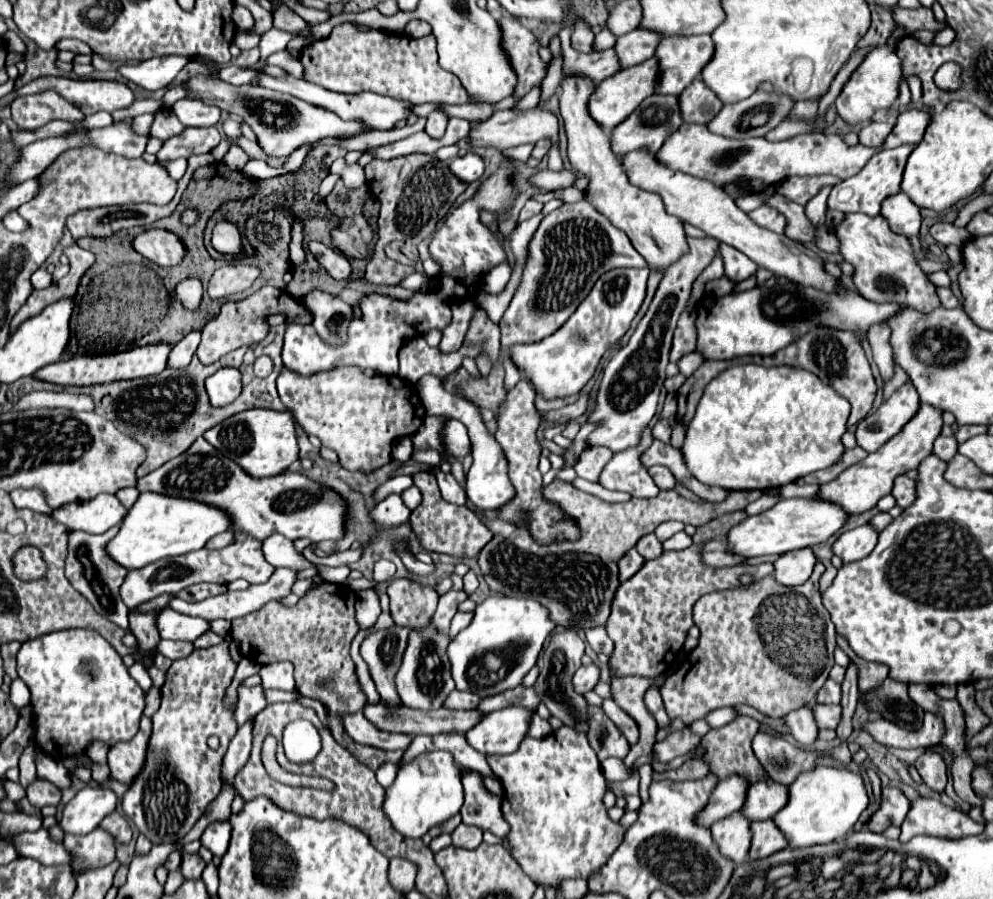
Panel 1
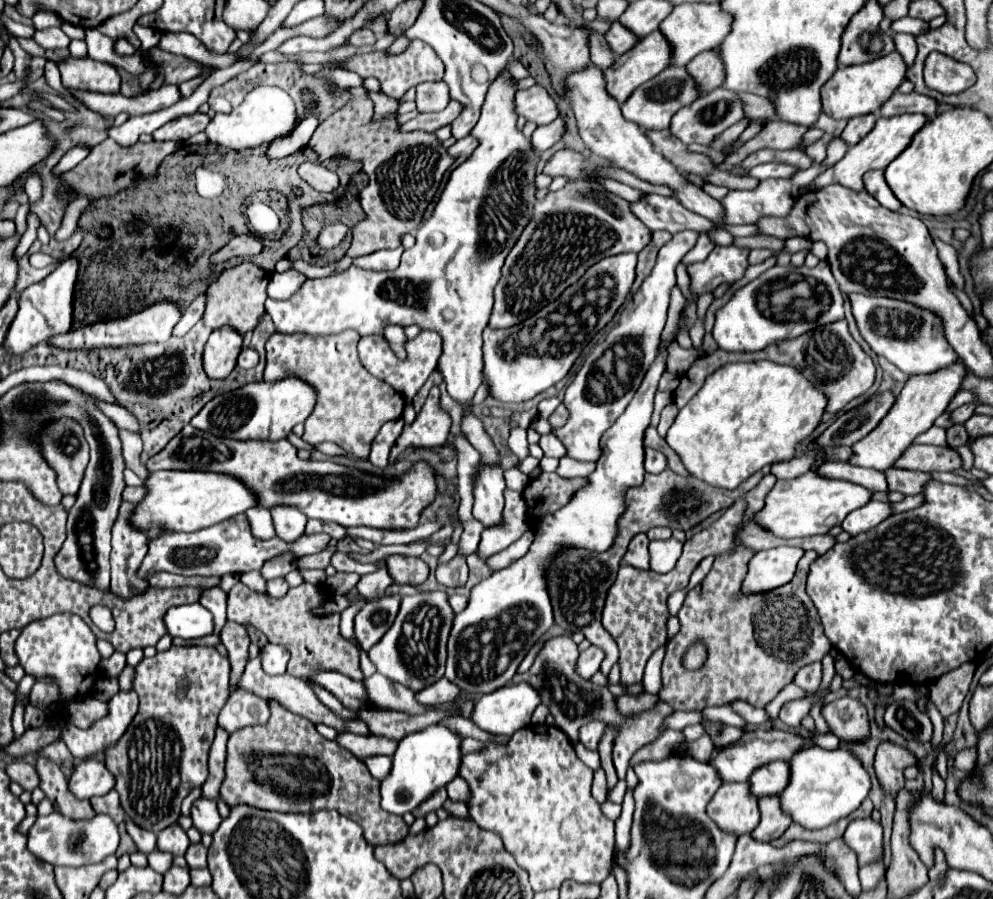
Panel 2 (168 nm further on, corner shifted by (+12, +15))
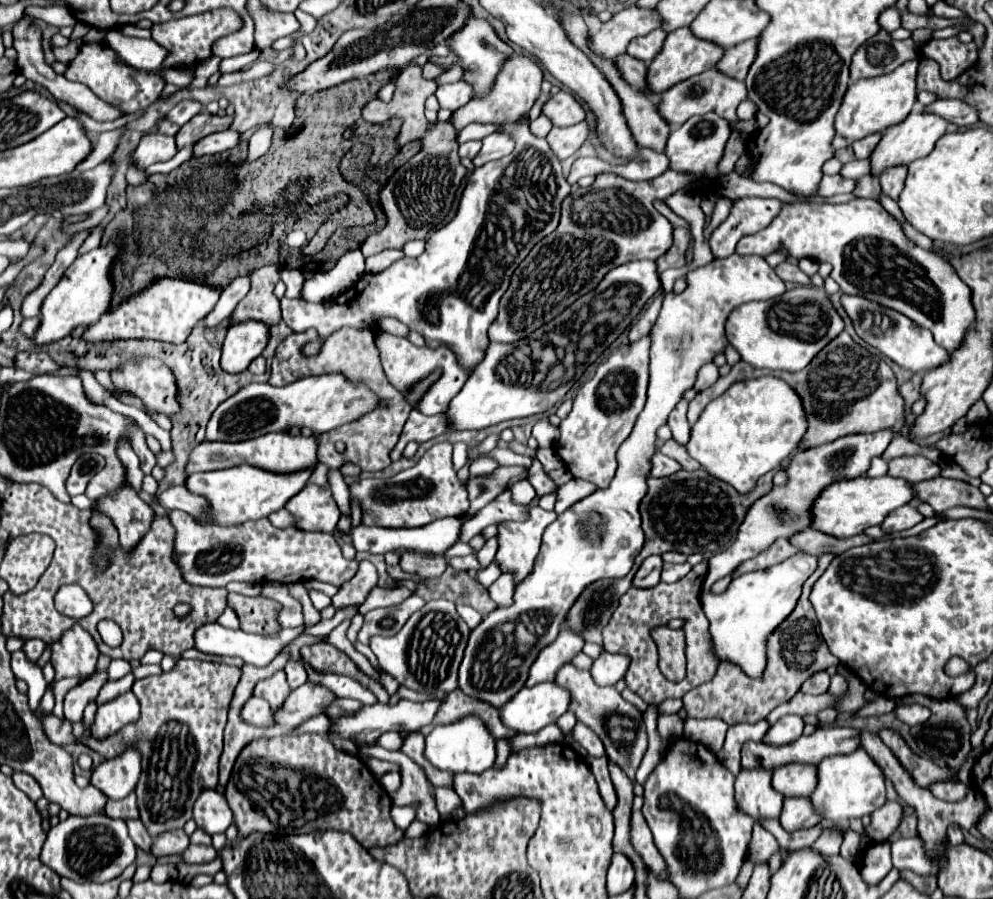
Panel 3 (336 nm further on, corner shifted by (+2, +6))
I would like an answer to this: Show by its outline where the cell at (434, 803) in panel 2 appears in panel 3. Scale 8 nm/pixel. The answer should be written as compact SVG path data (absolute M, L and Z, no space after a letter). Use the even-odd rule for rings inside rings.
M372 745L368 749L360 749L362 757L378 757L378 759L386 759L392 761L396 765L400 765L400 773L402 773L402 787L398 793L392 795L392 803L394 805L410 805L410 801L418 801L418 821L426 823L426 825L438 825L440 823L440 813L436 807L436 793L434 793L434 785L430 783L430 779L426 777L424 769L420 765L416 765L410 757L406 757L400 751L388 751L382 749L378 745Z

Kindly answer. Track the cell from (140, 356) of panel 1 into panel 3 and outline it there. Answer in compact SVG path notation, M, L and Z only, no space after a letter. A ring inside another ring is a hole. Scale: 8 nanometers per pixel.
M158 279L156 285L146 289L146 293L138 293L138 297L130 297L122 305L114 307L114 311L106 313L98 323L90 325L82 339L88 343L94 341L118 341L118 339L156 339L166 343L184 343L194 325L204 319L216 305L220 289L190 283L184 279Z

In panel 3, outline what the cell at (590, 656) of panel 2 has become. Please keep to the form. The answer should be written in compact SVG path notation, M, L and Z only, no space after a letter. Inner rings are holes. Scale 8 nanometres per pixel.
M604 651L592 665L590 673L596 681L596 685L600 687L608 687L608 685L614 685L616 681L620 681L628 669L628 663L630 659L626 655L614 655L614 653L608 653Z

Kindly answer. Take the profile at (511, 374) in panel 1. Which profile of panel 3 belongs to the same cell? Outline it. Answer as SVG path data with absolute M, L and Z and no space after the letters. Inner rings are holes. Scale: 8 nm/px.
M412 409L410 411L410 417L400 433L400 439L396 443L396 447L392 449L390 453L390 459L392 461L398 461L402 457L402 451L406 447L408 441L418 441L418 443L424 443L436 435L442 435L446 431L450 431L452 423L450 419L446 417L446 413L436 413L436 415L424 415L420 413L418 409Z

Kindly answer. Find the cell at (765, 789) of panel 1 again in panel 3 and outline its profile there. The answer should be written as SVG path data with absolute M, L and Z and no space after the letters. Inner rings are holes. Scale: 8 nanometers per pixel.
M794 763L782 765L772 775L772 787L784 797L808 797L816 785L816 767Z

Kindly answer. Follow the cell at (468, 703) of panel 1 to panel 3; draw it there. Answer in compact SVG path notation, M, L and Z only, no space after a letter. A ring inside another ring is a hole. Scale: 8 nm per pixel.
M428 699L428 701L398 701L396 705L364 705L358 713L350 715L350 717L340 717L334 721L332 725L332 733L340 733L344 737L350 737L352 741L366 741L366 743L374 743L376 737L384 731L418 731L424 725L430 725L436 711L440 709L442 699Z

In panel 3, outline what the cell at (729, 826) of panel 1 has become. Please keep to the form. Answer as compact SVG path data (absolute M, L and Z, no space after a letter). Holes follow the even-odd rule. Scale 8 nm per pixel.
M742 769L736 777L736 803L738 809L742 809L746 815L754 817L756 823L762 819L778 819L778 813L782 811L782 795L776 793L770 785L772 771L766 769Z

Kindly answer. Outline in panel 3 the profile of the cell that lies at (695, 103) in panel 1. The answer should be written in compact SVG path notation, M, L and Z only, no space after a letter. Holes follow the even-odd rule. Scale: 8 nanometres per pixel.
M748 39L740 45L726 49L724 55L720 57L720 61L716 63L716 69L732 79L744 81L744 77L750 69L750 63L754 61L754 49L756 49L756 39Z

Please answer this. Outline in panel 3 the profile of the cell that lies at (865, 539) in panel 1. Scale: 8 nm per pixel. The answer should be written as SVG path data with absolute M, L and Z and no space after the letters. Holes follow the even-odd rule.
M904 505L902 509L894 509L892 513L888 513L880 527L882 527L884 533L898 533L898 531L904 531L904 529L914 527L922 519L924 517L912 505Z

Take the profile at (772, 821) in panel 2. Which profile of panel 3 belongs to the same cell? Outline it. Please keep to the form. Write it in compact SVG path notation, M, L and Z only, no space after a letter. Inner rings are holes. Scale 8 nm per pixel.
M790 797L784 799L784 807L780 813L780 823L786 831L798 831L808 829L820 821L818 813L814 813L814 807L810 805L808 797Z

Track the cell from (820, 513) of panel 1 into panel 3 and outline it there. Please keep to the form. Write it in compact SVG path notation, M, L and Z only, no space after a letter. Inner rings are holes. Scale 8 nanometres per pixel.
M888 475L870 479L870 477L858 477L858 479L844 479L828 485L816 499L810 509L810 529L816 529L820 533L846 539L860 535L866 527L870 525L880 525L884 517L906 505L908 501L914 499L912 485L902 479L892 479Z

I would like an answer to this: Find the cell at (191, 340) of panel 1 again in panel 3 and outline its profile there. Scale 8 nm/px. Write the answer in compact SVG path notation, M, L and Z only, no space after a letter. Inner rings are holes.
M238 277L238 279L234 279L234 281L222 291L222 295L220 295L216 307L204 317L204 327L216 327L216 325L220 325L224 319L228 319L230 313L236 309L238 301L248 293L248 287L250 287L248 277Z

